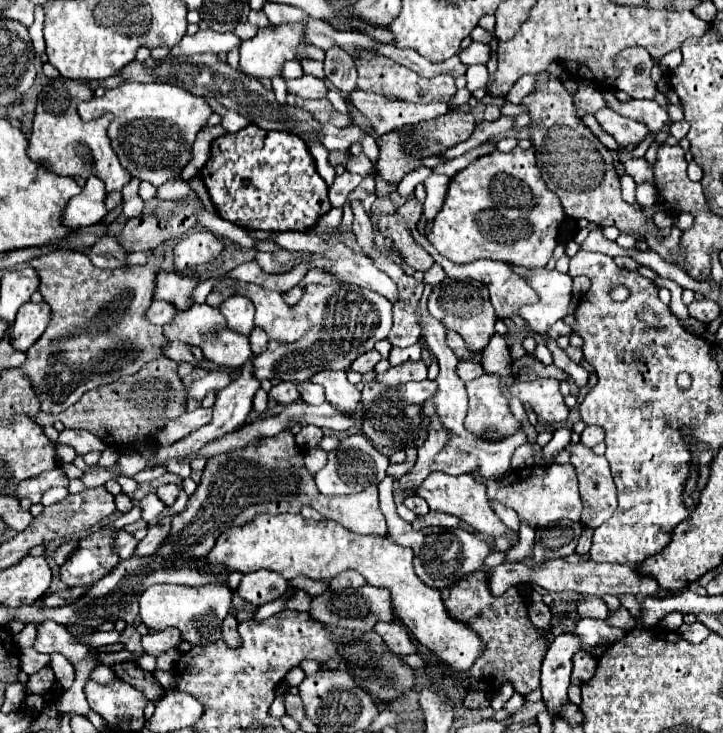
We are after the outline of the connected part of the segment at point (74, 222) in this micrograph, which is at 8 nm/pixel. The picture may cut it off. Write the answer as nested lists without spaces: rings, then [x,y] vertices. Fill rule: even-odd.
[[[89,176],[87,186],[81,190],[81,194],[73,196],[61,212],[61,224],[69,230],[77,230],[97,224],[105,214],[105,184],[99,178]]]

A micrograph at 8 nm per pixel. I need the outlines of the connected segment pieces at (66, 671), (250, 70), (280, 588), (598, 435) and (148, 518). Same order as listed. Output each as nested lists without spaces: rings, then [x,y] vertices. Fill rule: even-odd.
[[[59,653],[50,654],[50,667],[54,672],[57,683],[62,686],[63,691],[68,690],[75,679],[75,671],[72,664]]]
[[[267,26],[239,48],[239,70],[255,80],[281,76],[283,64],[295,58],[297,44],[303,42],[301,26]]]
[[[257,570],[243,576],[237,588],[237,594],[243,600],[249,600],[253,604],[265,604],[265,602],[277,600],[287,588],[289,588],[289,582],[281,574],[273,570]]]
[[[587,426],[585,428],[585,432],[581,434],[581,442],[585,444],[585,446],[595,446],[595,444],[599,444],[599,442],[603,442],[605,440],[605,430],[603,428],[599,428],[599,426]]]
[[[154,493],[148,494],[139,504],[141,504],[141,510],[143,510],[143,520],[145,520],[145,522],[153,522],[166,508]]]

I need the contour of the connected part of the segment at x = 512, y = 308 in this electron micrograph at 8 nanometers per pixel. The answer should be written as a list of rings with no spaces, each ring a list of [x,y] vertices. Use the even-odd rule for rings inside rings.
[[[413,228],[412,234],[415,241],[435,258],[435,262],[437,262],[439,266],[443,266],[443,270],[447,272],[449,278],[459,278],[459,280],[463,280],[465,276],[471,276],[471,278],[479,280],[481,284],[485,284],[487,290],[489,290],[489,294],[491,294],[491,304],[493,304],[493,308],[495,308],[495,312],[497,312],[499,318],[509,318],[511,314],[517,314],[517,306],[523,306],[525,302],[537,302],[537,294],[533,294],[533,288],[527,286],[525,280],[523,280],[519,274],[515,274],[509,264],[505,264],[505,262],[495,262],[495,260],[477,260],[477,262],[473,262],[473,264],[453,264],[453,262],[449,262],[447,258],[443,258],[427,240],[426,236],[421,236],[417,228]]]

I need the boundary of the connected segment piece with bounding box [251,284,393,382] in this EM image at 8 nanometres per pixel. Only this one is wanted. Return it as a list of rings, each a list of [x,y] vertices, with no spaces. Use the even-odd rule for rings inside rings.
[[[309,284],[305,286],[303,298],[297,302],[297,310],[309,314],[313,330],[305,338],[285,346],[279,342],[269,342],[267,350],[251,358],[253,372],[257,380],[309,380],[317,370],[349,370],[355,358],[373,350],[377,340],[387,338],[391,330],[391,302],[381,298],[381,294],[353,284]]]

